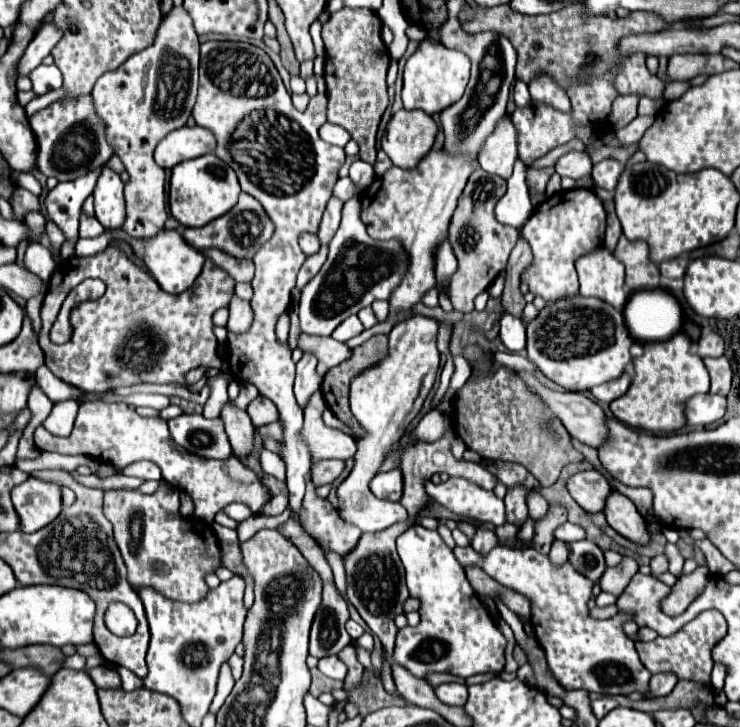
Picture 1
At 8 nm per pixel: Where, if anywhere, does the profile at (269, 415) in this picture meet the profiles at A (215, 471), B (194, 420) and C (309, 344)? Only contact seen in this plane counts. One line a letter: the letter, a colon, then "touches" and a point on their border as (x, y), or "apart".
A: apart
B: apart
C: apart

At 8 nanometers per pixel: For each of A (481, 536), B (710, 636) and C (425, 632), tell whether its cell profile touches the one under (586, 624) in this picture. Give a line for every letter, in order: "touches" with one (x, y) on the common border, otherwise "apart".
A: touches (483, 553)
B: touches (641, 660)
C: touches (457, 560)

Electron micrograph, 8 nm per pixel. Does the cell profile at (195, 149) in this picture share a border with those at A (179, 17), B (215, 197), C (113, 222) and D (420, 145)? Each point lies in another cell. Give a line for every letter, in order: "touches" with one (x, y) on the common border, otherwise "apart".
A: touches (157, 144)
B: touches (191, 159)
C: apart
D: apart

